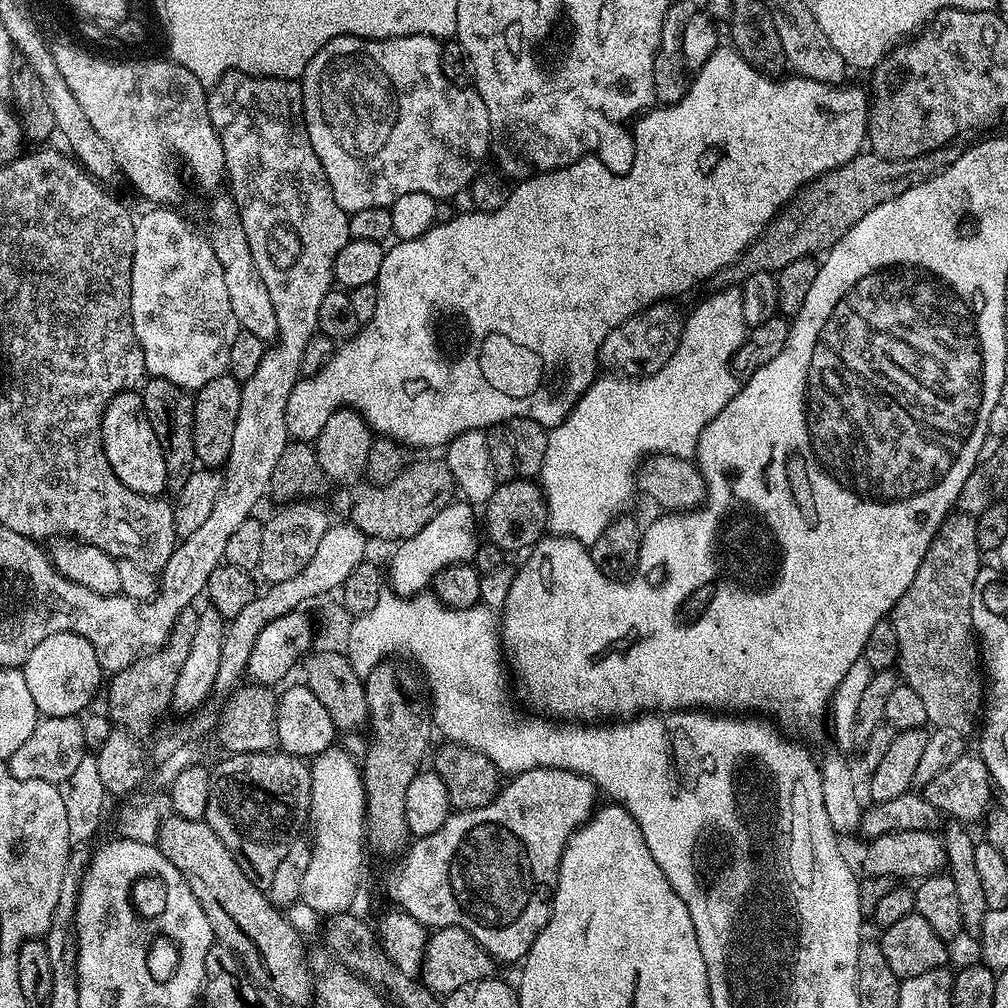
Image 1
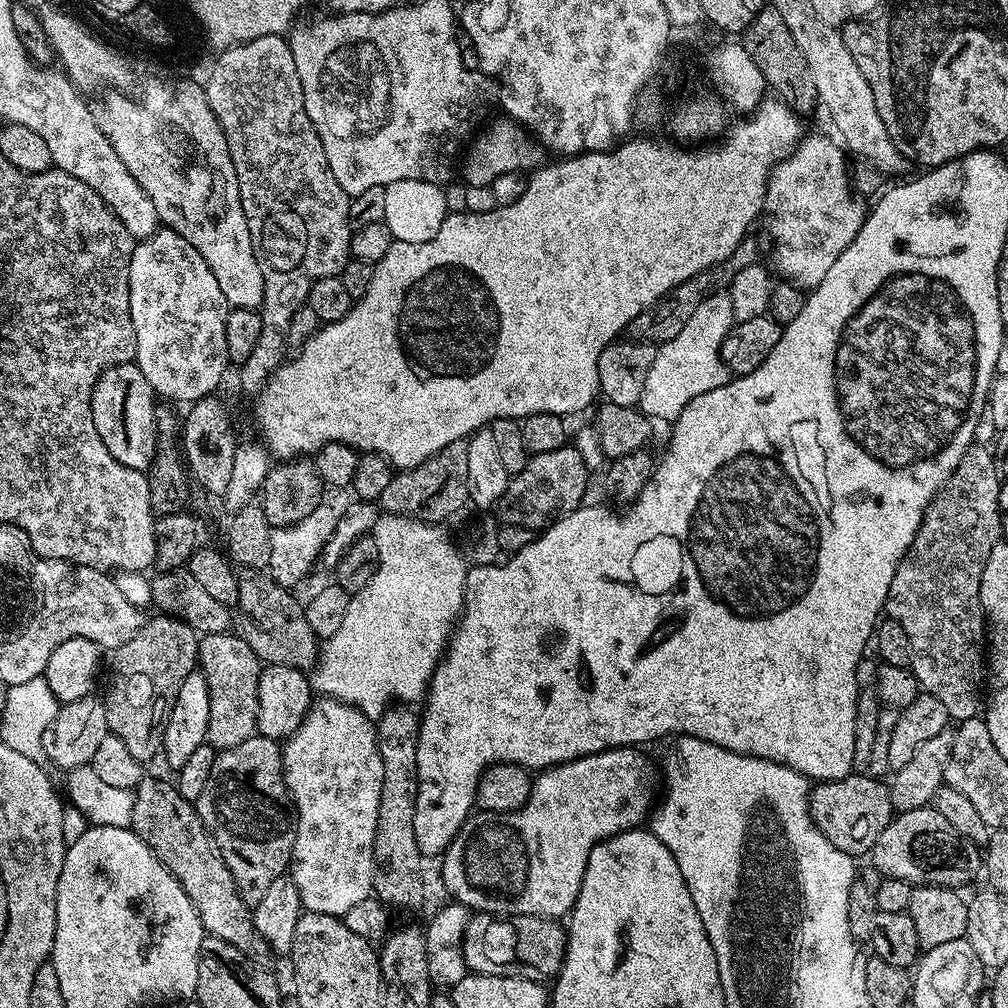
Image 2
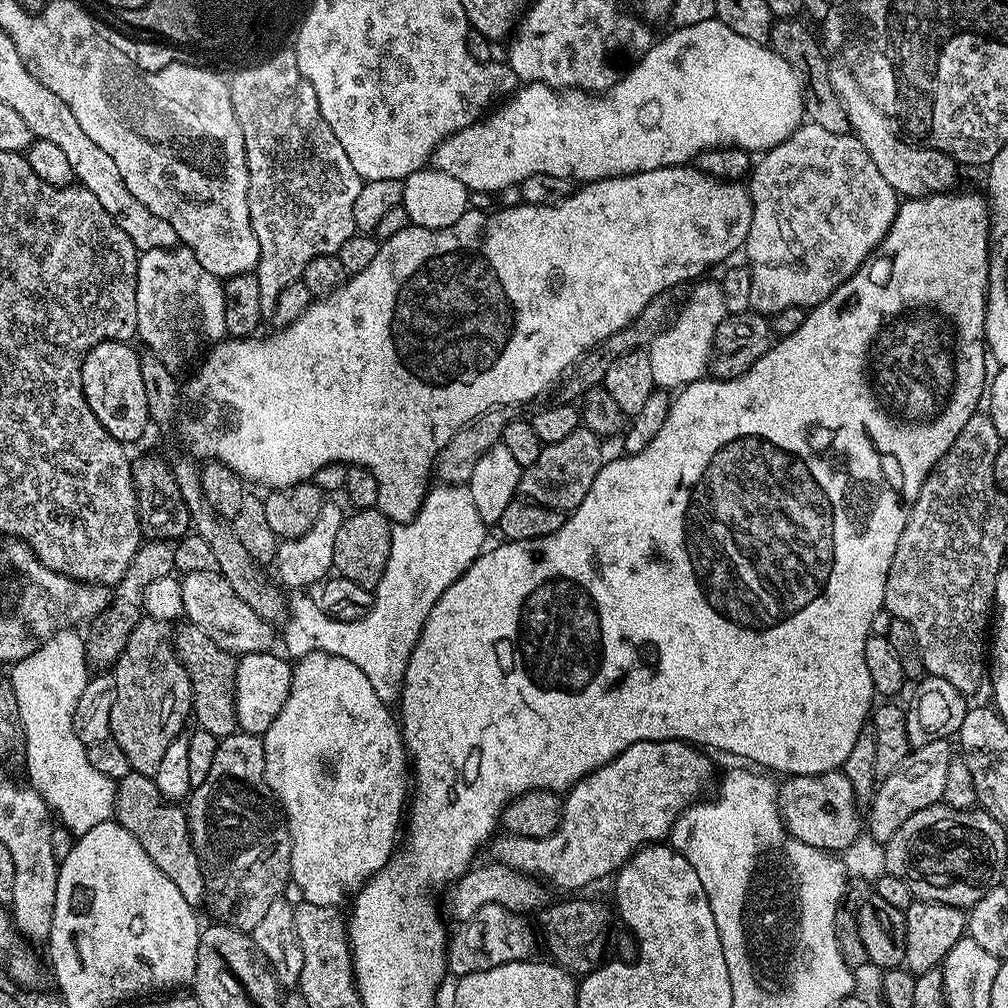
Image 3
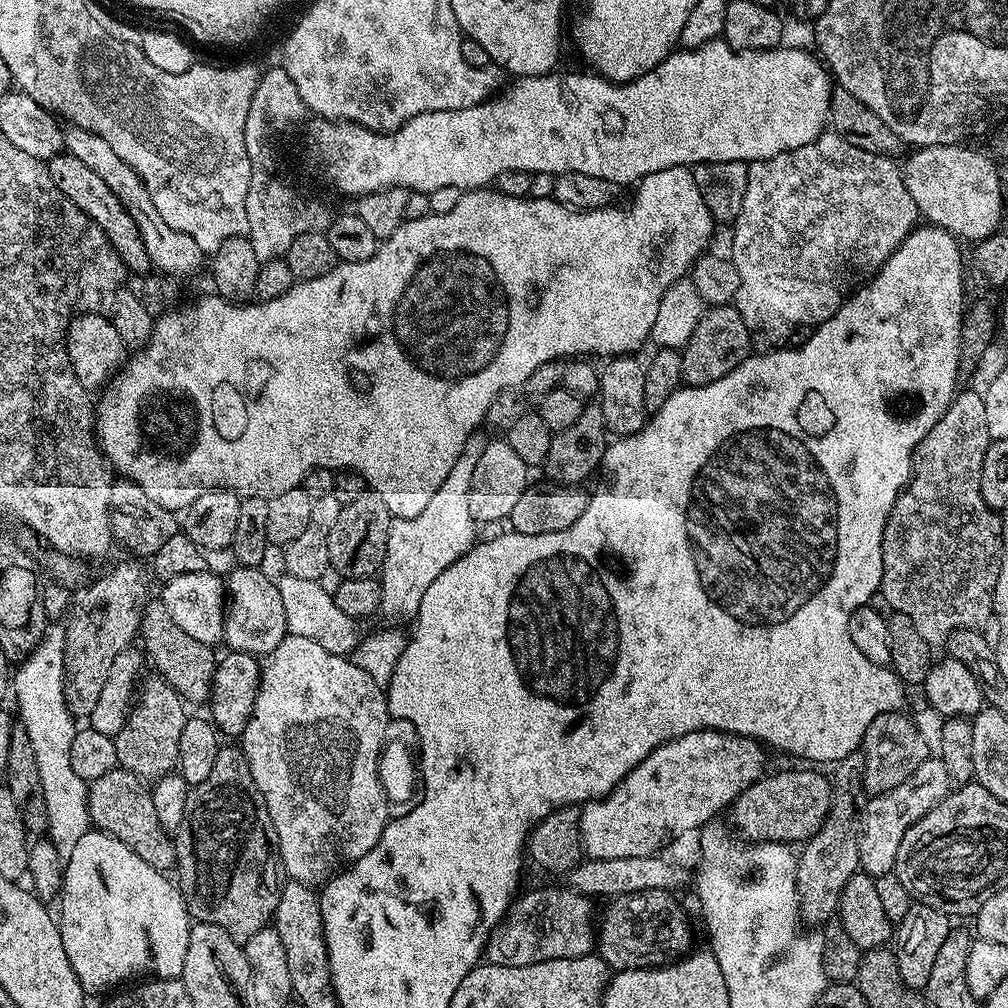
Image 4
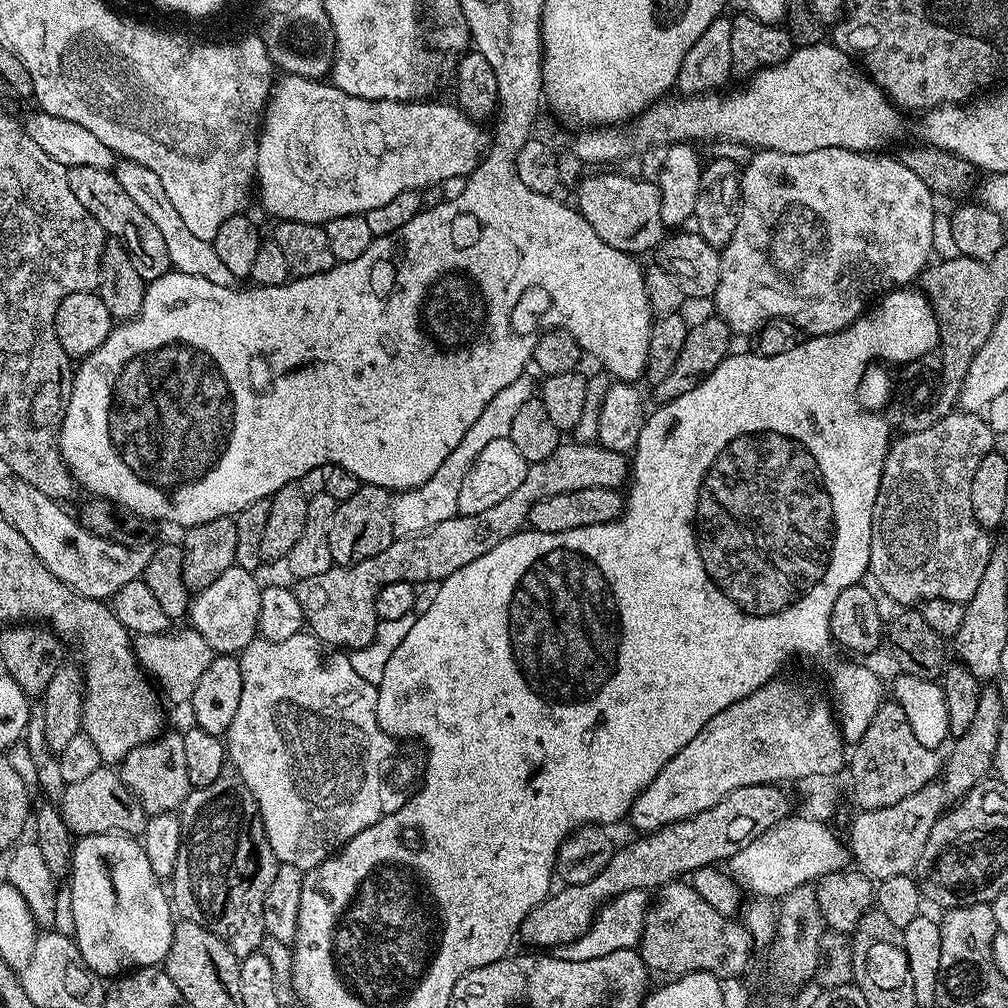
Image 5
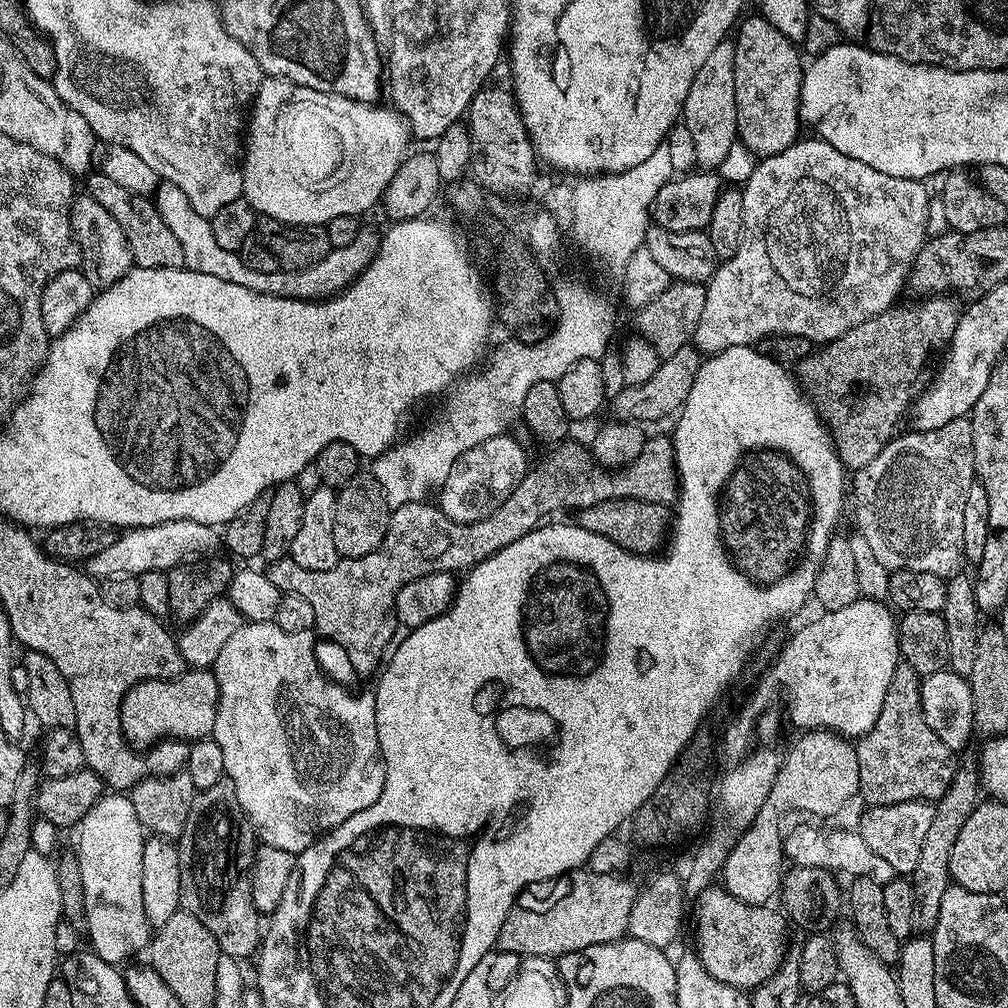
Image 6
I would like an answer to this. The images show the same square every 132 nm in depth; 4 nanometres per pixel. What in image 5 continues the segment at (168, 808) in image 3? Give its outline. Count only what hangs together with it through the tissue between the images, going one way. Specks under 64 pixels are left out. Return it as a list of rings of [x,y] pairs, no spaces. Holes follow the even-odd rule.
[[[108,766],[94,770],[94,774],[82,778],[82,782],[65,784],[58,796],[58,807],[62,822],[76,838],[97,836],[103,832],[136,838],[143,833],[149,817],[138,798],[126,786],[126,782],[122,782],[119,771]]]

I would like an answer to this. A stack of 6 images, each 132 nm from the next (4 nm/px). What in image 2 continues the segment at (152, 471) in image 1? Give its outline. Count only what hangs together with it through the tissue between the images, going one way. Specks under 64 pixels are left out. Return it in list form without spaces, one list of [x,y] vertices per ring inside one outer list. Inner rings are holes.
[[[115,364],[110,366],[92,388],[92,417],[94,426],[98,426],[98,434],[102,442],[106,442],[106,450],[122,462],[122,466],[130,466],[134,470],[144,472],[151,469],[156,459],[156,426],[157,397],[150,382],[146,382],[146,374],[137,364]]]

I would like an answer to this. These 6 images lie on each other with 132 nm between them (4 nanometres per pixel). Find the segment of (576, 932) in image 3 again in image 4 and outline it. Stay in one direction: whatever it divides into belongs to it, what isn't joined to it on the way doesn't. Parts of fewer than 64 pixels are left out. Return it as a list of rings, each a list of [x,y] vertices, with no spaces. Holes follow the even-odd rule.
[[[646,889],[607,901],[608,909],[605,910],[604,917],[600,916],[598,920],[595,951],[606,961],[609,969],[629,972],[632,968],[658,968],[669,962],[675,962],[693,951],[692,924],[688,921],[683,906],[675,898],[676,896],[666,889]]]

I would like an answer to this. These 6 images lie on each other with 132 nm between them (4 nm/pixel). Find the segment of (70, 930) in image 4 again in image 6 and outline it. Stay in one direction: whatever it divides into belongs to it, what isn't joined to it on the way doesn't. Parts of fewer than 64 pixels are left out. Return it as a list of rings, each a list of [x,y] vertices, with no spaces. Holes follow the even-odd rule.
[[[105,794],[101,796],[100,801],[97,802],[97,804],[95,804],[95,806],[93,806],[91,810],[85,816],[83,816],[82,819],[80,819],[80,823],[78,825],[78,831],[80,831],[80,849],[78,849],[78,855],[80,857],[80,864],[82,866],[82,888],[85,891],[85,922],[87,924],[86,938],[88,934],[89,940],[92,942],[92,944],[90,944],[91,951],[95,952],[98,958],[102,958],[106,962],[110,962],[111,964],[120,966],[120,965],[123,965],[125,962],[128,962],[128,961],[123,962],[123,960],[128,960],[131,958],[131,956],[138,955],[139,952],[143,950],[143,948],[145,951],[145,949],[149,947],[150,937],[153,935],[153,932],[154,932],[152,925],[148,923],[148,919],[146,918],[146,914],[144,913],[143,906],[142,906],[142,850],[144,849],[144,841],[146,839],[146,829],[144,829],[144,827],[141,826],[140,823],[138,822],[138,814],[134,814],[134,806],[132,805],[131,799],[129,799],[127,795]]]

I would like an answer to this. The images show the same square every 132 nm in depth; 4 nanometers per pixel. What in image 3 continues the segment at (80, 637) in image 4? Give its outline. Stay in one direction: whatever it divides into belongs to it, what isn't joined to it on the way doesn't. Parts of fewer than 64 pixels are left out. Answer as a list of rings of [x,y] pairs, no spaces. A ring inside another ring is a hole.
[[[145,539],[140,548],[134,554],[134,562],[126,570],[126,574],[117,584],[110,596],[110,603],[99,617],[96,629],[86,636],[87,661],[89,665],[104,670],[107,666],[115,665],[116,659],[122,654],[134,626],[142,619],[144,610],[144,591],[150,582],[157,578],[166,578],[173,575],[176,563],[174,562],[174,547],[167,540]],[[100,624],[100,625],[99,625]]]

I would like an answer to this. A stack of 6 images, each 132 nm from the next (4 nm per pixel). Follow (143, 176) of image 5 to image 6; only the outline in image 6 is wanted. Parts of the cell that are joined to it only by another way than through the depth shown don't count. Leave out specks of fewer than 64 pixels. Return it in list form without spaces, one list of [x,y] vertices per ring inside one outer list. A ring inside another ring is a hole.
[[[167,182],[157,184],[154,193],[154,203],[162,222],[170,226],[174,238],[182,245],[184,267],[198,274],[211,274],[213,278],[222,278],[222,282],[235,282],[238,286],[246,286],[246,290],[258,290],[262,294],[294,298],[295,300],[323,300],[331,298],[336,293],[347,288],[356,277],[364,273],[364,267],[372,261],[372,256],[378,247],[377,237],[371,236],[367,230],[361,230],[350,246],[332,248],[314,266],[304,268],[300,272],[286,272],[279,270],[276,273],[262,273],[243,264],[239,252],[231,252],[218,242],[214,242],[214,230],[209,217],[198,214],[194,206],[190,206],[190,198],[178,190],[178,186]]]

